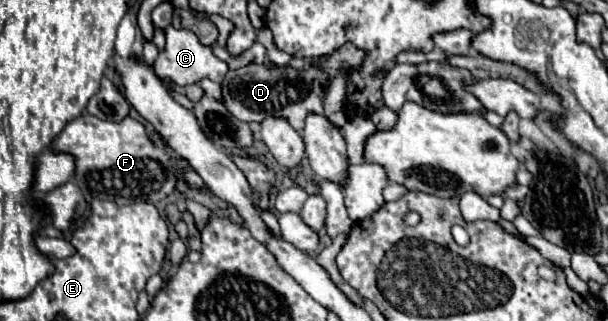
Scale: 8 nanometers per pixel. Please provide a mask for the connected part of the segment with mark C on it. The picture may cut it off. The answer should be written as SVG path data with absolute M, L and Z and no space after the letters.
M169 26L165 30L167 34L167 46L163 52L159 52L157 60L155 60L155 74L165 80L165 78L171 78L175 84L179 86L187 86L187 84L197 84L201 82L203 78L209 78L213 82L223 82L229 66L227 62L219 60L211 46L205 46L199 42L199 38L191 32L191 30L175 30L173 26Z

